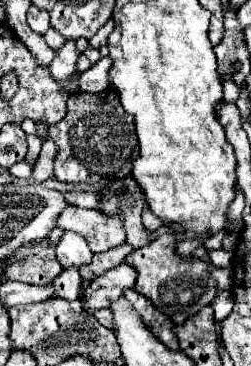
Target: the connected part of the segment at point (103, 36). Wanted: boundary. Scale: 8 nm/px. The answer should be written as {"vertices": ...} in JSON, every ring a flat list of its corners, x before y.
{"vertices":[[109,19,109,21,89,39,89,47,91,47,91,49,99,49,99,47,107,45,107,37,109,37,111,31,113,31,113,21]]}

